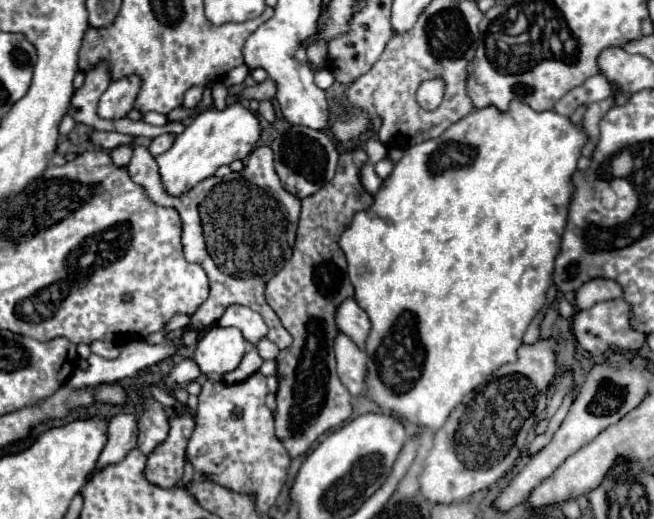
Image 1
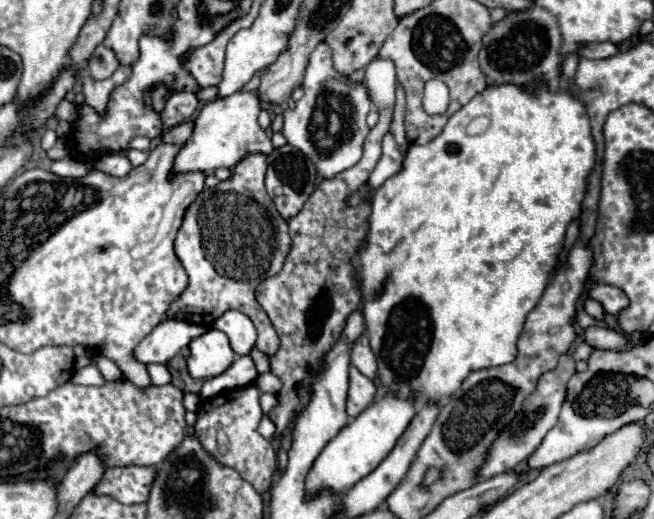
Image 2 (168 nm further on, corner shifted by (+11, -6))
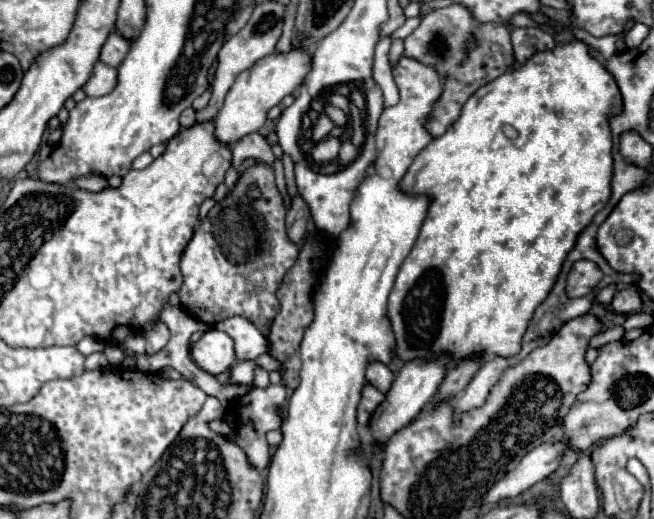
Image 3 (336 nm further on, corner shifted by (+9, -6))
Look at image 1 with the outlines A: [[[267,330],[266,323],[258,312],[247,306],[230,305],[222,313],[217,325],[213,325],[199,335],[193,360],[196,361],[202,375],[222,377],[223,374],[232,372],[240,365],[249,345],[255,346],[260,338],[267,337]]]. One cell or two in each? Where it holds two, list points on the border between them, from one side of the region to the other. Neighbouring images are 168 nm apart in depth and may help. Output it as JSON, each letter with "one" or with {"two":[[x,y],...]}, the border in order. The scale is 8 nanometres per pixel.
{"A":{"two":[[216,325],[235,326],[241,332],[248,345]]}}

